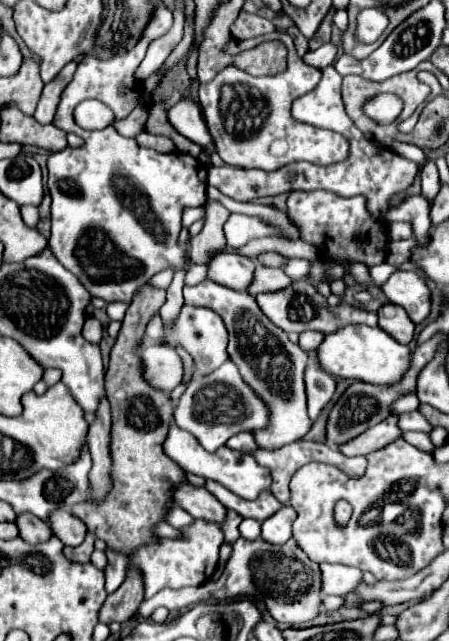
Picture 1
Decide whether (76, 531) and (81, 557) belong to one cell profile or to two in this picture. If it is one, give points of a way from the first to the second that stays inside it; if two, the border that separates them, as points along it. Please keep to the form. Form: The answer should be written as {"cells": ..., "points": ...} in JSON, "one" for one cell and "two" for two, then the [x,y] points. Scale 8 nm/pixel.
{"cells":"two","points":[[65,546],[77,547],[80,543],[84,542],[84,539],[86,538],[86,535],[89,532]]}

